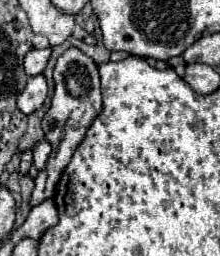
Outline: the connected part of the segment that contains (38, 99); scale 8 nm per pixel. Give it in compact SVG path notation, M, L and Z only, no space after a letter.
M35 75L35 77L29 77L27 81L27 87L23 89L23 93L17 97L17 107L29 115L37 109L41 109L41 105L45 103L47 99L47 93L49 93L49 85L45 81L43 75Z

